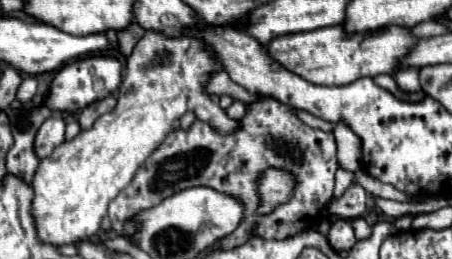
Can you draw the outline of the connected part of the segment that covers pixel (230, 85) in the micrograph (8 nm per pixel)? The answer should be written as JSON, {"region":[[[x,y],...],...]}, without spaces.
{"region":[[[215,73],[209,83],[207,83],[207,93],[209,95],[231,95],[233,99],[237,101],[243,101],[243,103],[253,103],[255,99],[261,99],[261,95],[255,95],[255,93],[249,93],[249,91],[243,91],[243,87],[239,87],[237,83],[231,81],[231,77],[227,73]]]}

